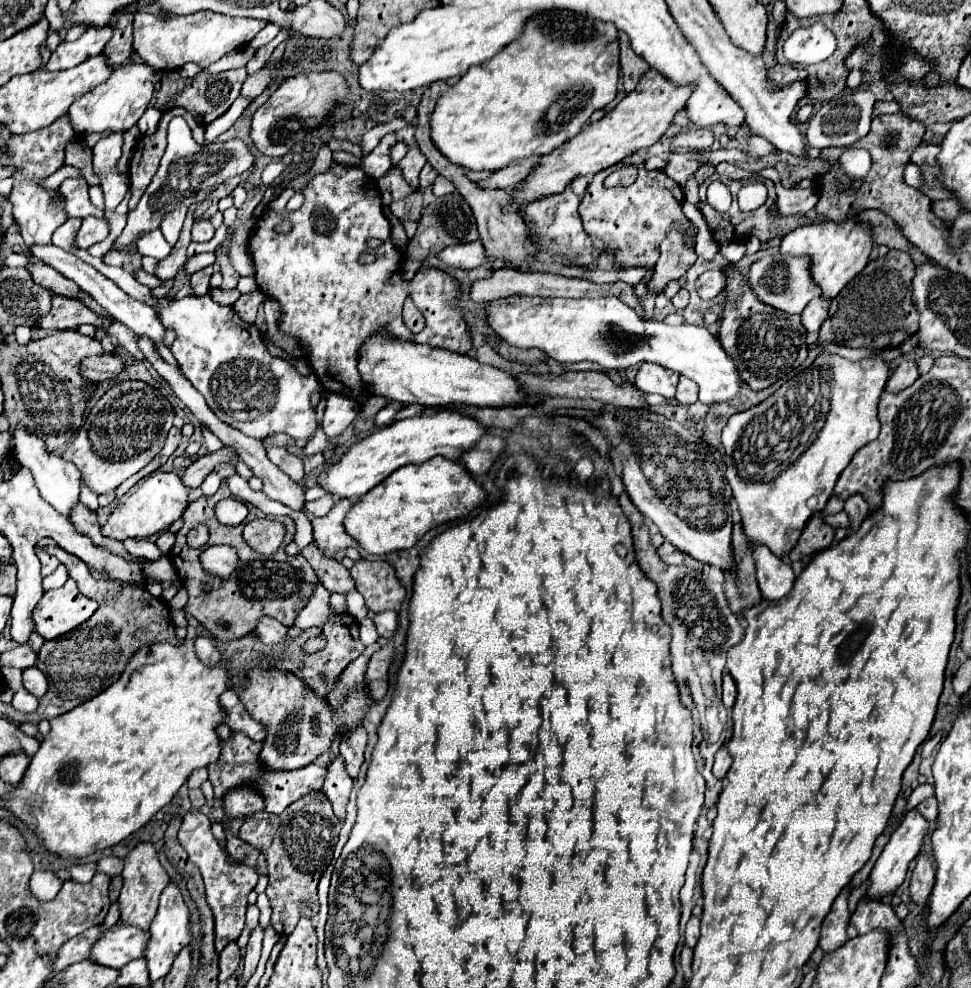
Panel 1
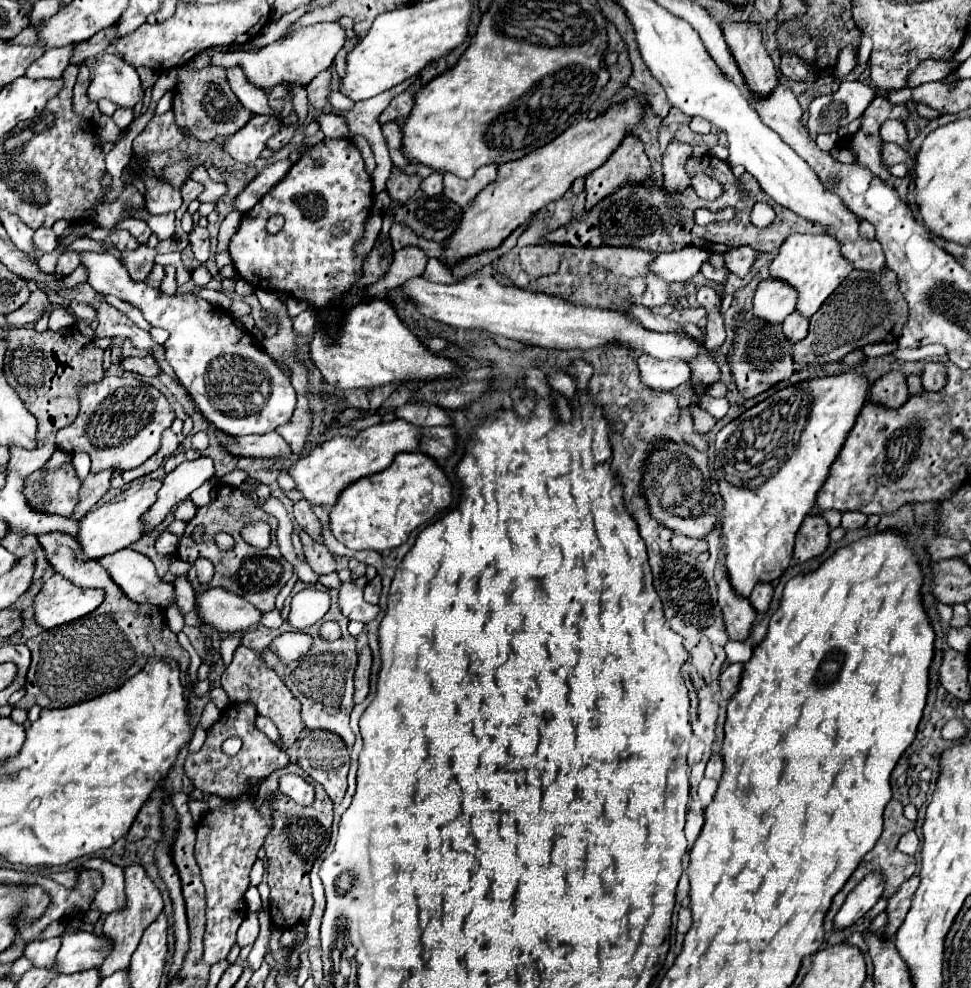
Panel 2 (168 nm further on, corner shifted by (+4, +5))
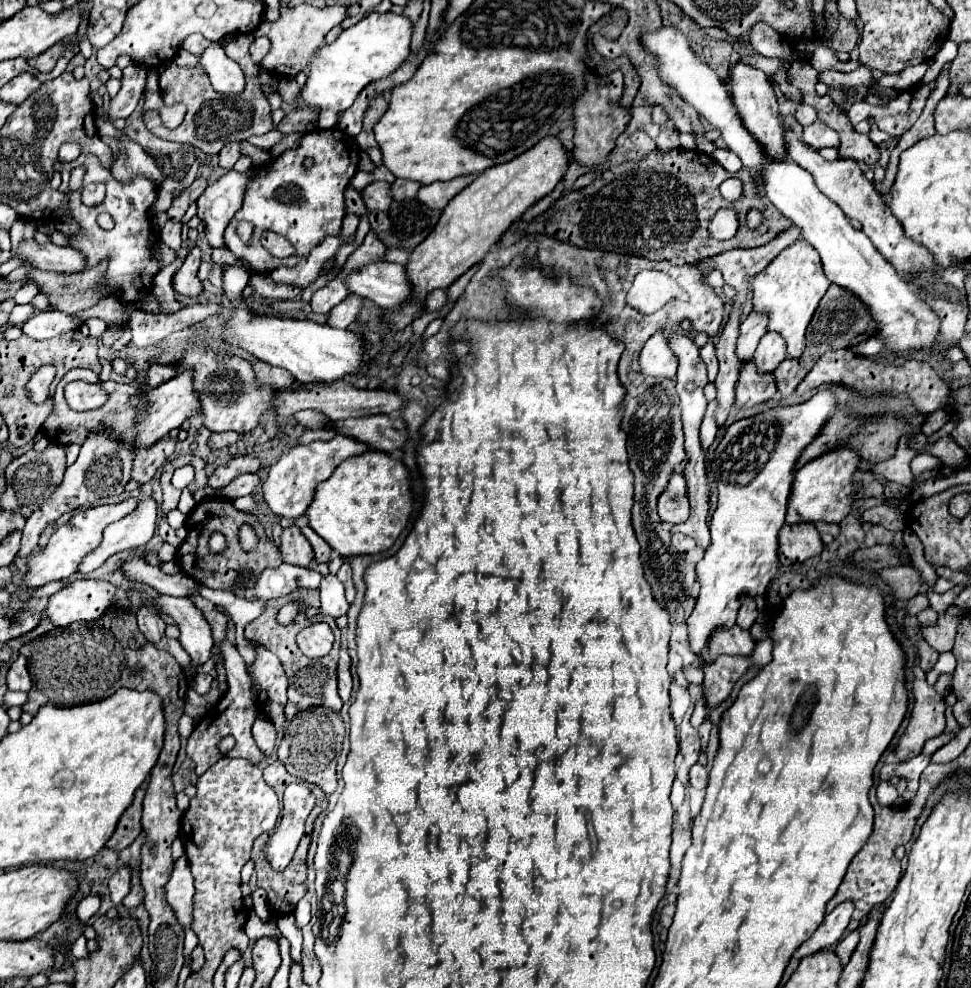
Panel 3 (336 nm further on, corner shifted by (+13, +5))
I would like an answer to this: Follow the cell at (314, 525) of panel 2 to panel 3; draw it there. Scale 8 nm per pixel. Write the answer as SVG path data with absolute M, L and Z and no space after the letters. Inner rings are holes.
M303 526L301 532L303 532L303 534L307 536L307 540L311 542L313 550L315 550L315 560L317 560L317 562L327 562L329 556L331 556L331 548L329 548L329 544L327 544L325 540L321 540L315 532L311 532L311 526Z

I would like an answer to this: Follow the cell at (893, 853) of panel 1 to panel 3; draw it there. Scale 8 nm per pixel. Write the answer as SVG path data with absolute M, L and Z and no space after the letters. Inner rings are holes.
M845 900L841 902L833 912L829 912L823 920L823 924L813 932L813 936L803 942L797 952L795 952L795 958L803 958L803 956L809 956L813 952L819 952L827 946L833 946L841 940L849 920L851 920L851 914L853 914L853 900Z

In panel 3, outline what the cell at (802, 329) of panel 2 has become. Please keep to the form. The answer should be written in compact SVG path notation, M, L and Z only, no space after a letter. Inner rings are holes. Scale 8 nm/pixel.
M767 332L757 350L755 350L755 364L757 364L757 370L759 372L773 372L775 366L787 356L787 350L785 350L785 338L781 338L777 332Z

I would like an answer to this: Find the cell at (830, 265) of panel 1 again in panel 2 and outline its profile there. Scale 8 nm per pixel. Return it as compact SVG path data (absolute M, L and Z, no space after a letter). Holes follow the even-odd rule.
M792 234L780 246L778 256L770 262L770 278L790 284L798 292L796 312L800 312L804 318L812 318L850 272L852 264L842 258L840 244L826 234Z

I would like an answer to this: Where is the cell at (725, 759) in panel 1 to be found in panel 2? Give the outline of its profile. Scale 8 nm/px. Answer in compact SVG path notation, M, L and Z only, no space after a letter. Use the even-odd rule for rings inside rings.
M712 754L712 756L710 756L704 776L706 776L706 778L720 780L720 776L722 776L722 756L718 756L718 754Z

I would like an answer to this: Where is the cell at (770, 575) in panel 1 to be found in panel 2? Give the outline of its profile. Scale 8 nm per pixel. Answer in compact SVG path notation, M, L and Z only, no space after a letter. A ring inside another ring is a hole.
M758 584L750 594L750 604L758 614L764 614L772 602L772 596L774 596L772 584Z

